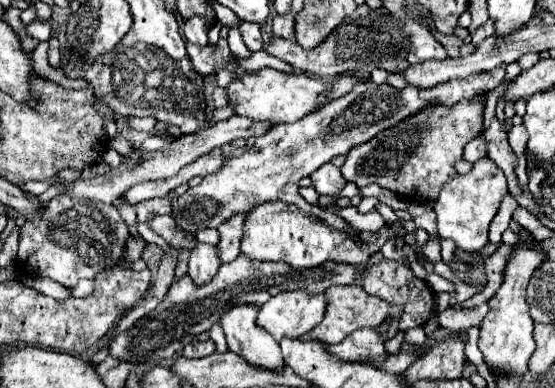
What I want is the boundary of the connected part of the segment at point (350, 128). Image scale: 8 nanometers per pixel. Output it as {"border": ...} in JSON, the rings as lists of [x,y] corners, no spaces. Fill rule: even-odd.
{"border":[[[497,66],[489,72],[471,74],[463,80],[461,78],[449,80],[433,88],[407,86],[405,90],[395,90],[387,84],[377,86],[371,80],[357,82],[355,88],[347,92],[347,96],[327,102],[323,108],[319,108],[319,112],[313,112],[293,124],[273,126],[267,134],[259,136],[259,140],[255,140],[253,146],[243,156],[227,160],[219,172],[205,176],[199,186],[189,188],[183,196],[179,196],[177,198],[179,212],[177,214],[173,212],[171,216],[187,232],[197,232],[203,228],[219,228],[219,224],[227,222],[235,212],[251,210],[253,206],[263,204],[267,200],[281,200],[287,204],[295,204],[303,212],[319,216],[321,220],[329,222],[333,228],[355,234],[357,231],[336,214],[307,204],[297,192],[299,180],[303,176],[313,174],[319,166],[331,162],[335,156],[347,154],[353,146],[371,140],[375,134],[395,126],[397,122],[405,120],[407,116],[413,116],[415,112],[421,112],[423,108],[435,104],[451,106],[457,104],[459,100],[471,100],[473,96],[481,92],[489,92],[495,86],[499,86],[503,78],[505,78],[505,66]]]}

